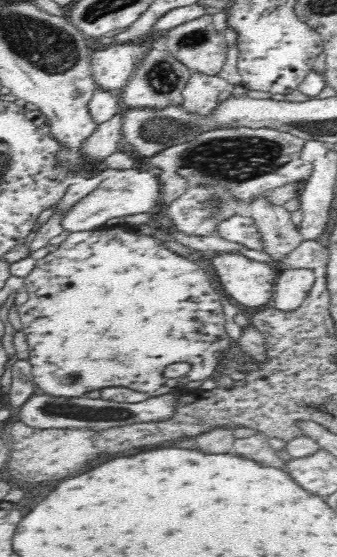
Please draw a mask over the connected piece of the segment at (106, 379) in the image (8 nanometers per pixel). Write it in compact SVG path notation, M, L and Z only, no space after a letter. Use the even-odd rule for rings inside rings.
M117 225L100 230L82 231L70 233L68 238L59 245L57 251L49 253L46 257L36 261L33 271L24 277L24 289L29 297L26 303L18 308L22 322L22 333L28 343L28 362L32 367L34 385L39 387L44 394L52 396L63 396L66 398L81 397L87 391L103 389L113 383L119 388L127 388L132 391L148 393L153 397L183 390L188 381L203 381L210 377L216 368L220 353L228 346L231 338L225 330L225 314L222 293L215 291L215 282L209 279L210 274L200 268L195 261L189 261L187 257L181 257L165 247L155 236L139 234L134 227L128 225ZM184 361L191 364L191 371L187 375L173 378L165 377L164 371L170 363Z

